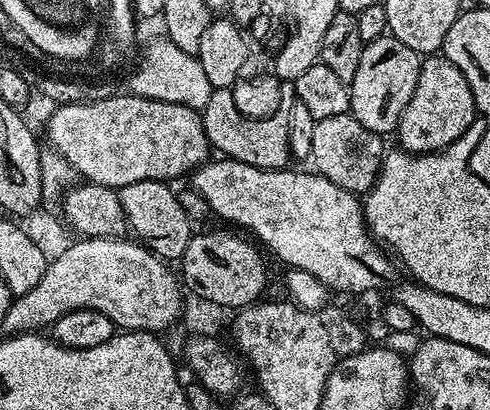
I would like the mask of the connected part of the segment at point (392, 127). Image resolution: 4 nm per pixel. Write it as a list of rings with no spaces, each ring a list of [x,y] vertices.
[[[390,34],[368,40],[364,43],[361,62],[357,62],[357,74],[353,74],[350,82],[351,110],[350,115],[361,122],[369,130],[380,134],[394,133],[399,127],[399,119],[409,106],[409,98],[413,98],[413,90],[417,90],[417,78],[421,67],[420,53],[409,50],[405,42],[401,42]]]

